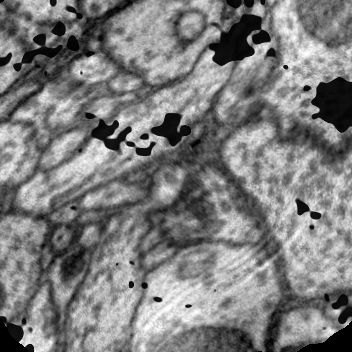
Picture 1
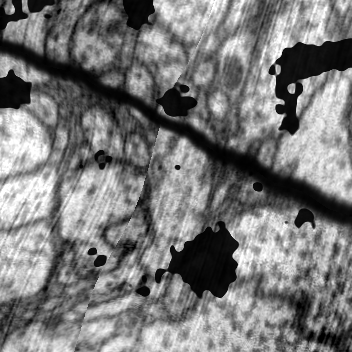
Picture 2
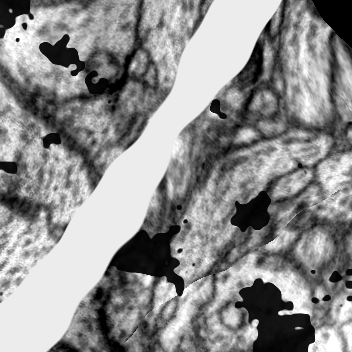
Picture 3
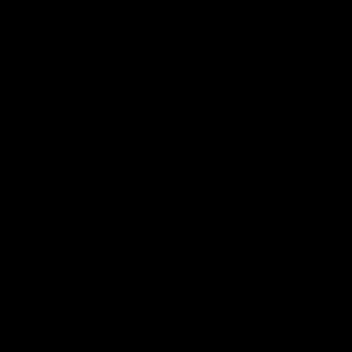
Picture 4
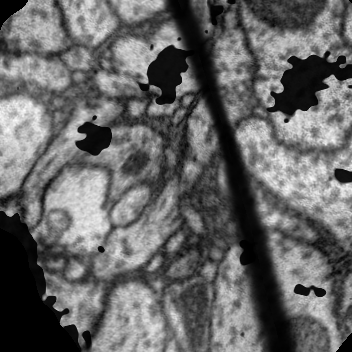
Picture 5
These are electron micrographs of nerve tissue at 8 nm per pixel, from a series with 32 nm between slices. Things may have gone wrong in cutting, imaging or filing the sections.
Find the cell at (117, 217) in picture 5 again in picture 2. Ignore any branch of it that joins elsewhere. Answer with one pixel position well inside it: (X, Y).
(139, 87)

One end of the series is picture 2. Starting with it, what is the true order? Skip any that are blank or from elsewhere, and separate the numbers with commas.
2, 1, 3, 5

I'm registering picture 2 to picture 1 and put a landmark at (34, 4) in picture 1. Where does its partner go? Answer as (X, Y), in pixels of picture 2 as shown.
(12, 120)

